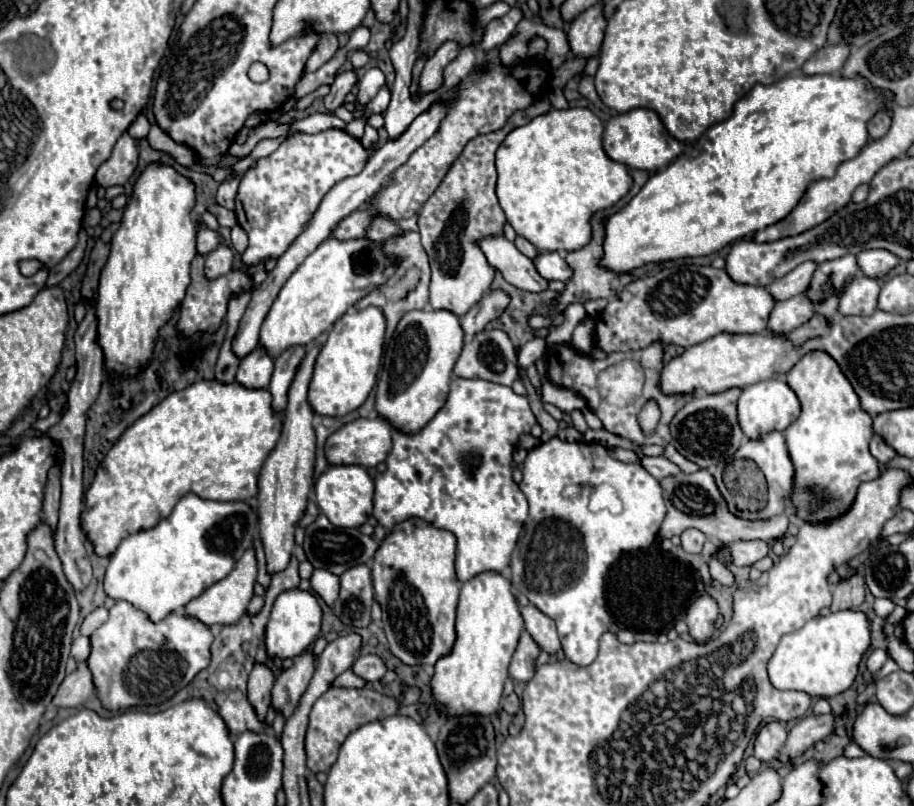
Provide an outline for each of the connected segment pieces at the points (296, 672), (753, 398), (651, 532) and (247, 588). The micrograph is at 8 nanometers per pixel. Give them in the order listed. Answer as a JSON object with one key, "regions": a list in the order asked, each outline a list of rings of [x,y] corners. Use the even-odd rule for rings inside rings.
{"regions":[[[[303,651],[301,655],[293,657],[293,665],[289,669],[283,669],[277,677],[271,693],[271,703],[277,711],[283,711],[285,717],[295,711],[299,697],[303,695],[305,687],[309,685],[309,679],[313,677],[315,663],[317,657],[311,651]]],[[[767,379],[741,389],[739,397],[739,425],[749,439],[759,439],[765,431],[785,431],[801,413],[795,391],[781,379]]],[[[553,437],[547,443],[541,443],[529,451],[523,465],[523,481],[519,487],[529,501],[531,519],[525,521],[527,535],[521,535],[521,541],[517,543],[517,549],[511,555],[513,587],[519,593],[527,595],[535,607],[545,611],[545,615],[549,615],[557,623],[565,657],[577,665],[589,665],[597,657],[599,637],[612,624],[612,617],[605,605],[605,581],[603,581],[605,573],[619,559],[621,553],[649,549],[651,543],[655,541],[657,531],[667,513],[661,483],[651,473],[647,473],[639,461],[635,463],[617,461],[609,457],[607,447],[599,443],[585,443],[585,441],[569,443]],[[603,483],[609,483],[617,489],[619,499],[623,501],[623,513],[595,515],[587,511],[587,503],[593,489]]],[[[249,547],[243,557],[235,563],[233,571],[223,577],[221,581],[213,583],[211,587],[207,587],[199,597],[191,599],[185,605],[185,613],[193,615],[197,619],[201,619],[203,623],[209,623],[209,627],[213,625],[229,625],[229,623],[237,623],[237,619],[241,619],[247,613],[247,605],[253,597],[253,585],[255,585],[255,577],[257,577],[257,559],[255,559],[255,549]]]]}

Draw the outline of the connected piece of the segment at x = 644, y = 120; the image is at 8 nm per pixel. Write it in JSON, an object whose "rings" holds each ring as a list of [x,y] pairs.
{"rings":[[[631,109],[631,111],[619,113],[607,121],[605,133],[603,133],[603,149],[613,161],[625,163],[631,169],[661,171],[681,153],[683,145],[667,133],[667,129],[663,127],[663,123],[655,111]]]}

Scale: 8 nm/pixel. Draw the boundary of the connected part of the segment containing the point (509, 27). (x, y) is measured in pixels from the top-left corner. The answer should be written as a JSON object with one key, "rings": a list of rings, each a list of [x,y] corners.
{"rings":[[[511,7],[511,11],[507,15],[503,15],[501,19],[493,19],[487,25],[481,49],[489,51],[489,47],[501,47],[515,33],[515,27],[521,19],[523,19],[523,11],[517,7]]]}

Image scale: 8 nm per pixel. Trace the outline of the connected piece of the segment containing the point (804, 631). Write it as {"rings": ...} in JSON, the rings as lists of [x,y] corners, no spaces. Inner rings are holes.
{"rings":[[[837,611],[829,613],[827,617],[813,617],[807,621],[801,629],[787,633],[781,637],[771,661],[769,661],[769,679],[777,689],[793,689],[793,691],[805,691],[811,697],[833,697],[837,693],[847,691],[859,671],[859,663],[863,653],[871,645],[871,621],[863,611]]]}

